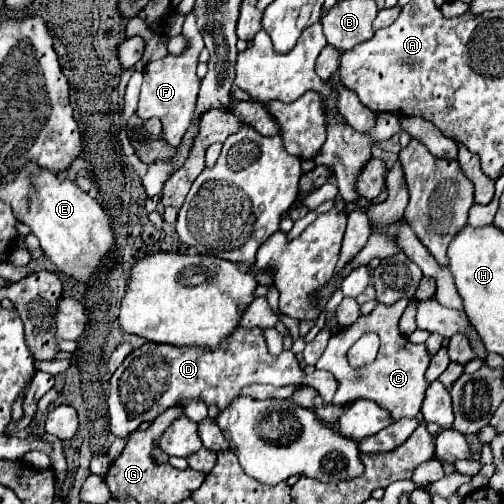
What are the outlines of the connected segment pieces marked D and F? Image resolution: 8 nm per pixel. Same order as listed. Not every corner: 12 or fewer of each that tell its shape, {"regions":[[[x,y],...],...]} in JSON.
{"regions":[[[262,329],[222,349],[144,343],[110,379],[110,431],[128,437],[168,407],[226,409],[252,383],[312,387],[292,351]],[[186,15],[180,55],[146,65],[140,119],[162,119],[162,139],[178,147],[200,87],[204,41]]]}

